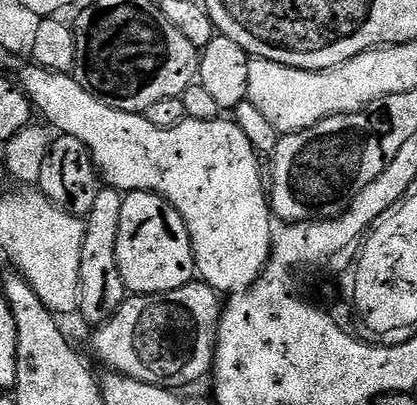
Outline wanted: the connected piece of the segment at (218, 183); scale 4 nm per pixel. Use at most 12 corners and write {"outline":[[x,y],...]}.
{"outline":[[36,64],[32,109],[100,181],[177,209],[200,281],[256,284],[275,222],[236,121],[155,128]]}

